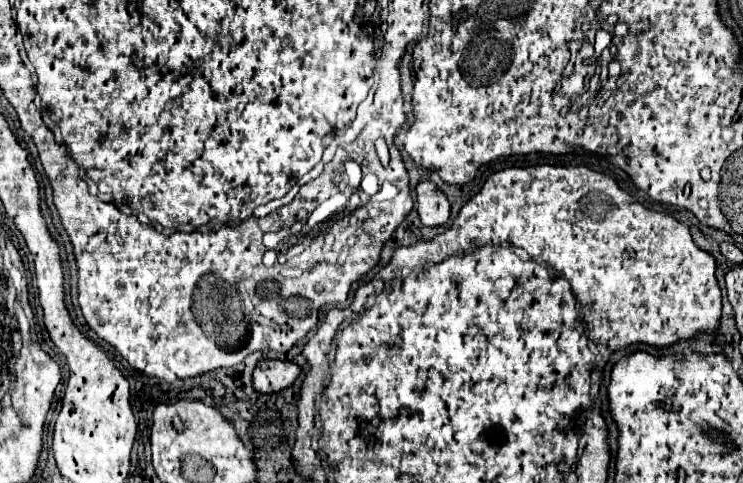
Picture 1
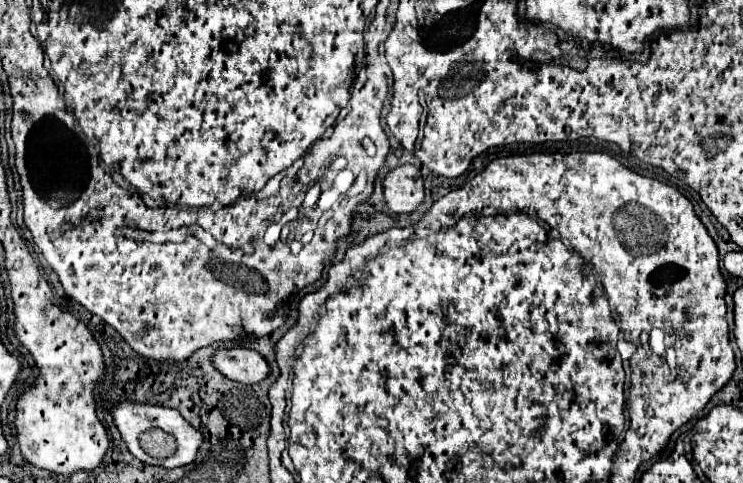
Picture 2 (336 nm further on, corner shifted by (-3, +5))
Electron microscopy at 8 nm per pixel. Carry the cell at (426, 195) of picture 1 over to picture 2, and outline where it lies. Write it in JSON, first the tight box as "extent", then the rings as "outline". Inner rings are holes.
{"extent":[385,165,425,213],"outline":[[[401,165],[393,169],[385,181],[385,201],[395,213],[413,213],[421,207],[425,197],[423,177],[415,165]]]}

